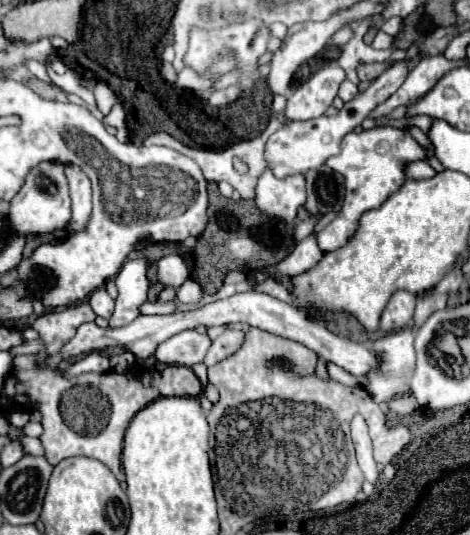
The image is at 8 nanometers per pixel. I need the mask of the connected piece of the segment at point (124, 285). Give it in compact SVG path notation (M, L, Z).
M127 260L121 266L119 274L115 276L119 296L115 300L115 312L109 319L109 327L122 327L139 316L137 306L147 300L147 288L149 288L145 272L147 272L147 260Z

